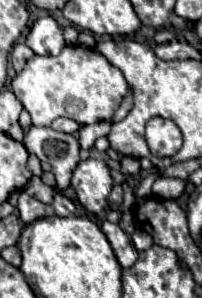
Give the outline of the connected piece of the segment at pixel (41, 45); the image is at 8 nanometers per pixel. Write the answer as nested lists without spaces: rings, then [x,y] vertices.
[[[45,16],[45,18],[39,18],[29,34],[27,34],[27,46],[35,52],[35,54],[51,54],[51,56],[57,56],[61,52],[61,48],[65,46],[65,40],[63,40],[63,28],[51,18],[51,16]]]

